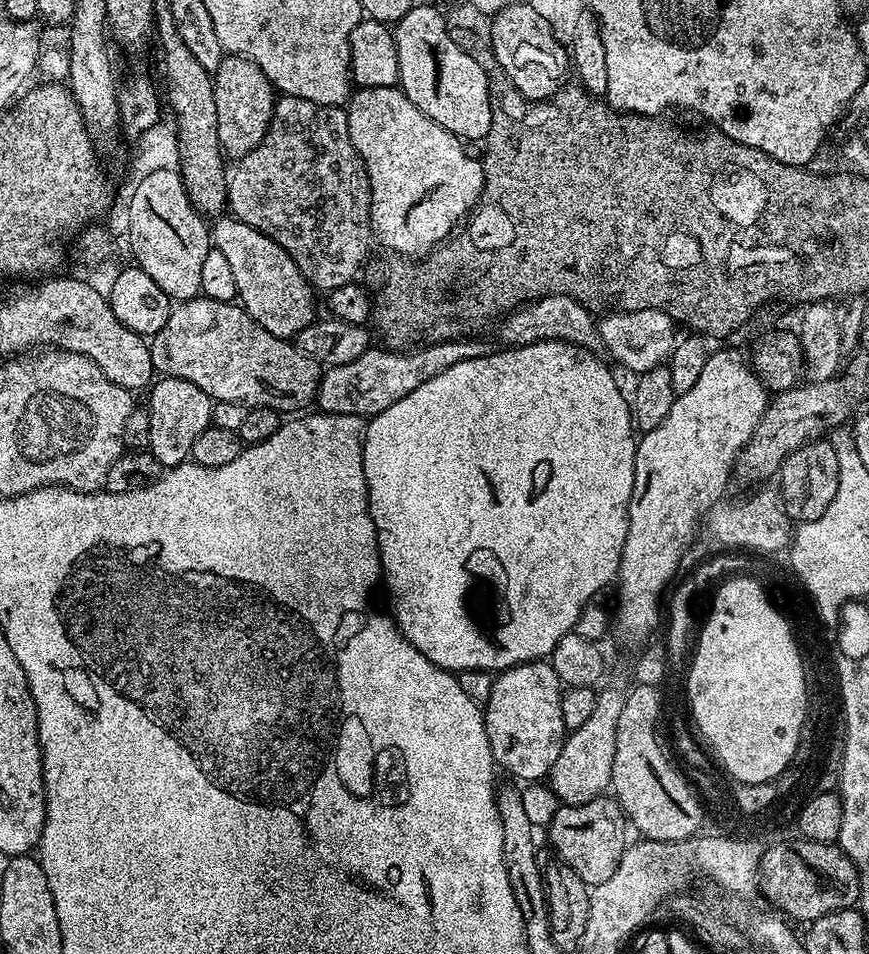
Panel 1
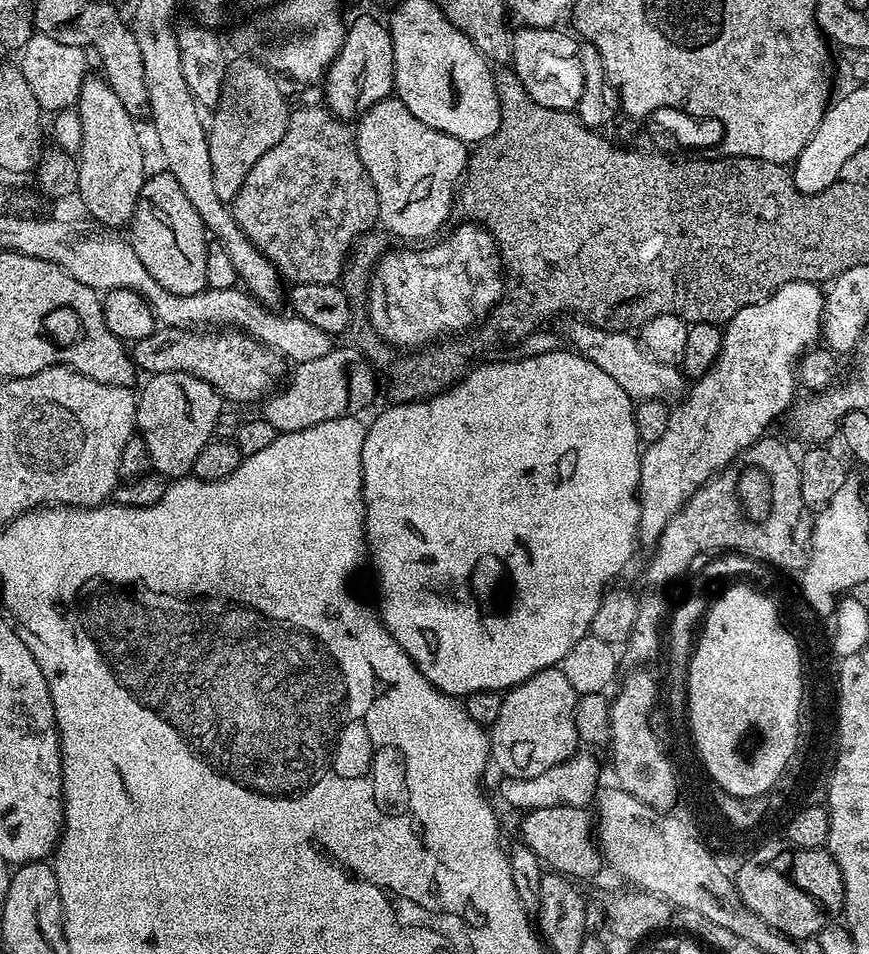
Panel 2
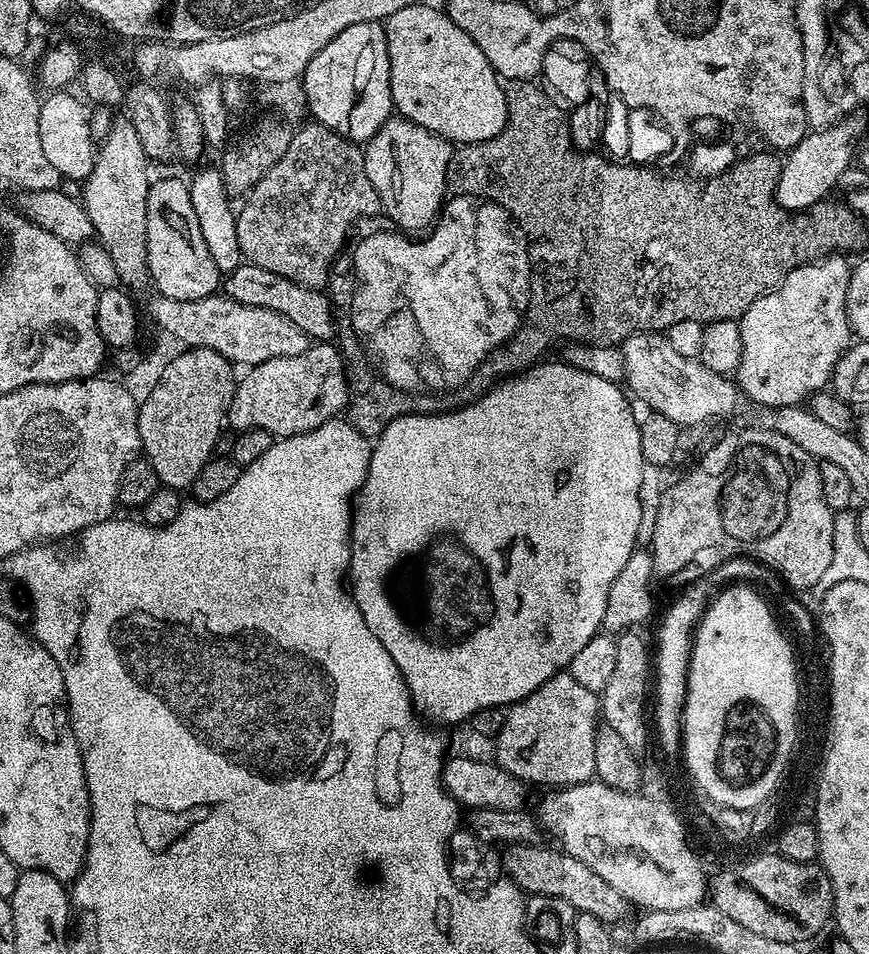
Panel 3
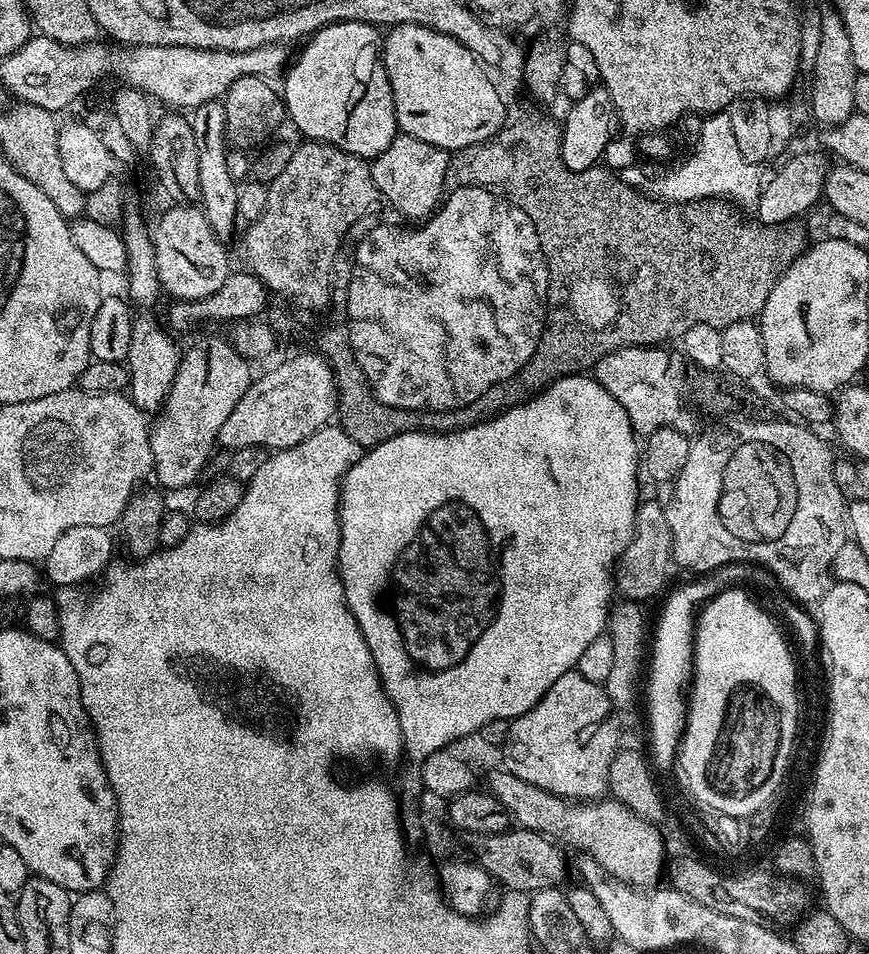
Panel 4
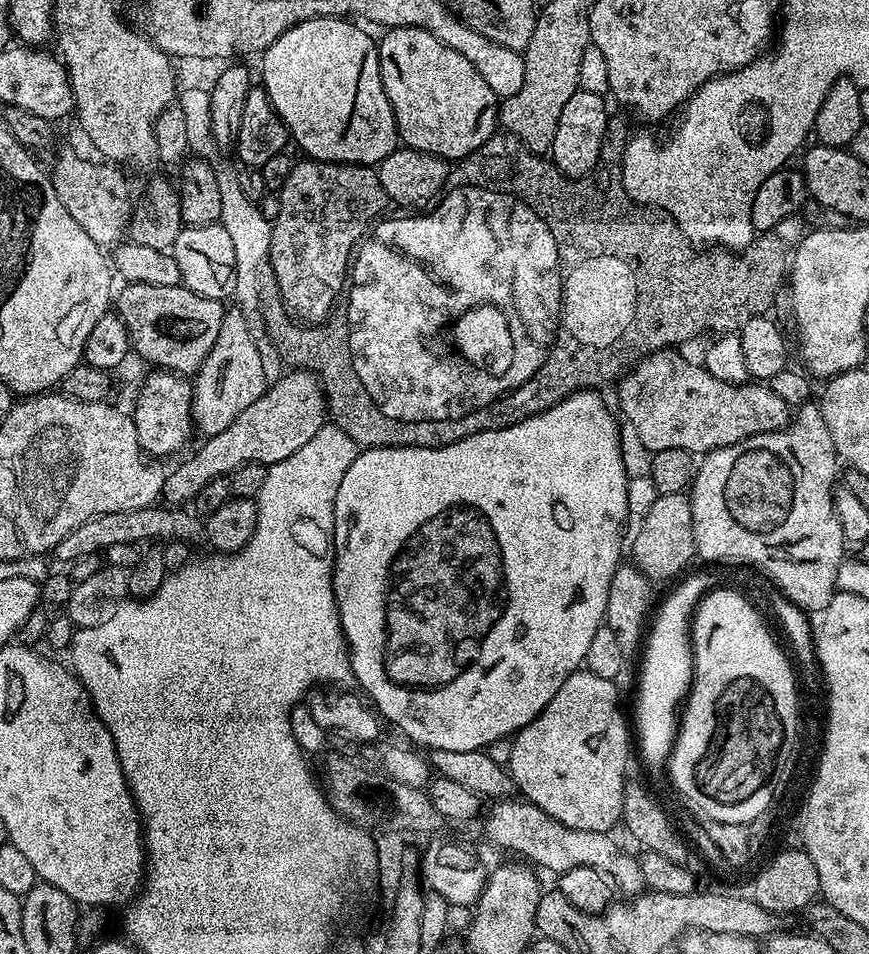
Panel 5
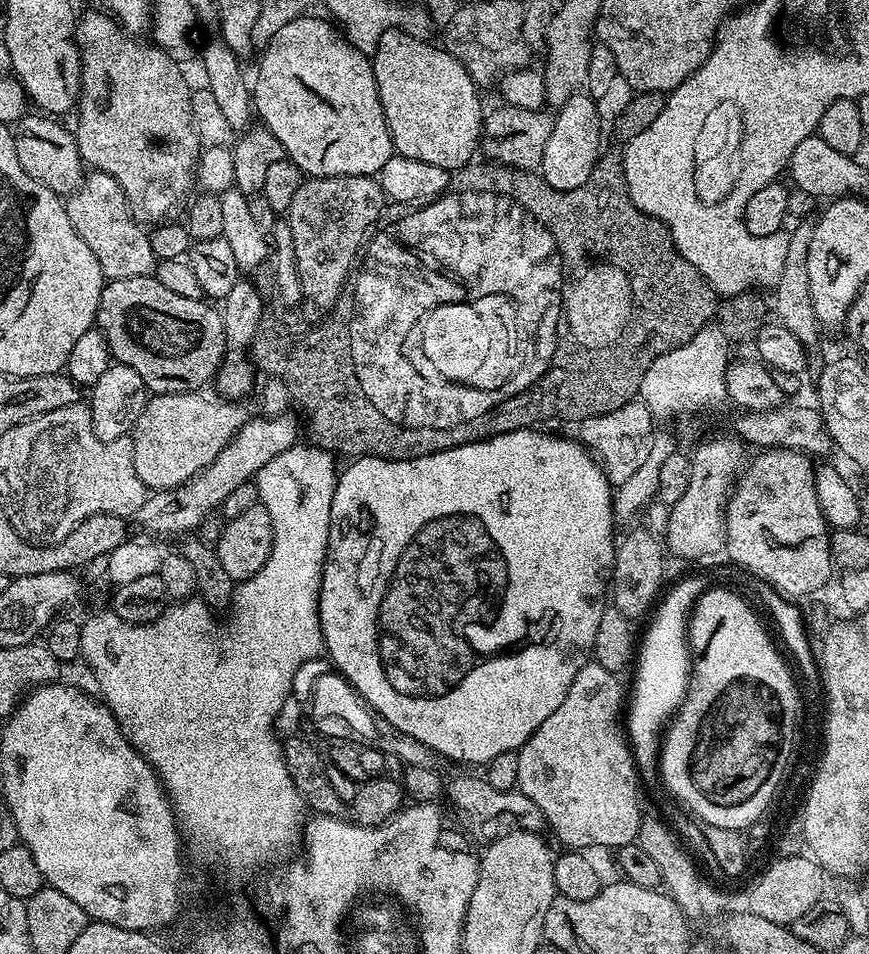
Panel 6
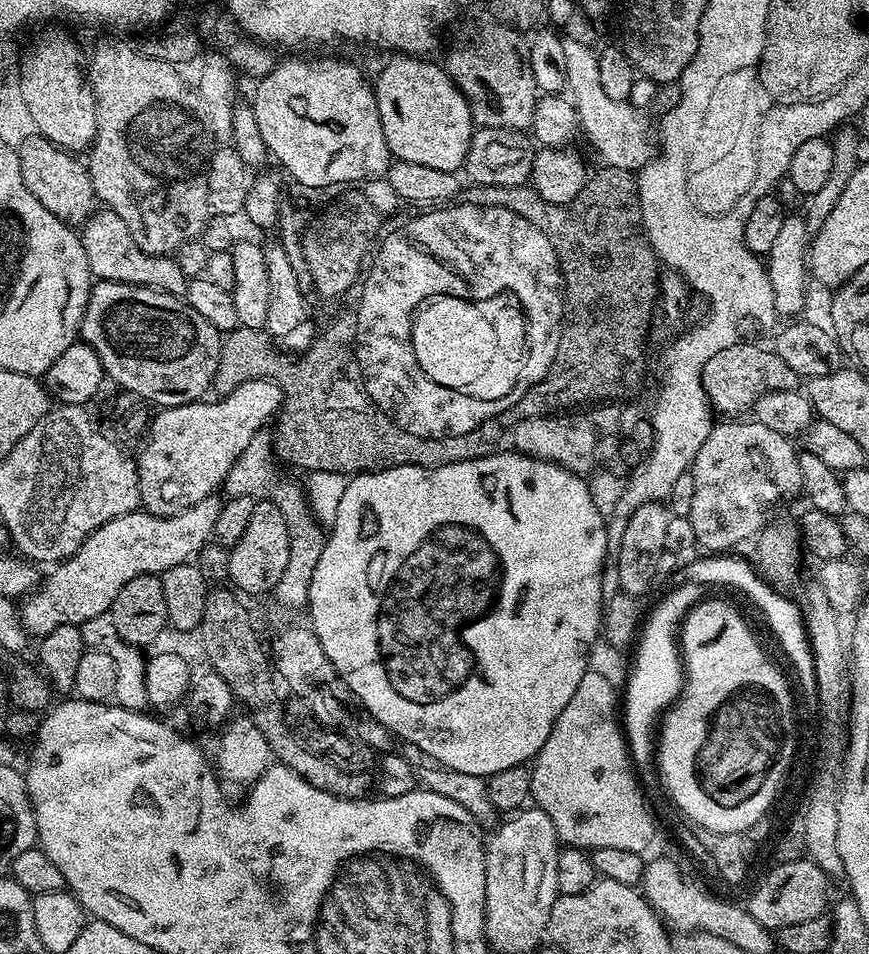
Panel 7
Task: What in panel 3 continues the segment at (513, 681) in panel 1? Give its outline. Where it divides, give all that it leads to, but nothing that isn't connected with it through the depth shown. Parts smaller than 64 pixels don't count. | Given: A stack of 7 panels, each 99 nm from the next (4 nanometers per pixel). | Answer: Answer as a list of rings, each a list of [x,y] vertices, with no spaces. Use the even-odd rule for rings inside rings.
[[[567,671],[542,682],[534,694],[505,711],[505,722],[494,736],[495,763],[517,779],[544,786],[585,784],[596,774],[594,742],[601,719],[600,696],[586,690]]]

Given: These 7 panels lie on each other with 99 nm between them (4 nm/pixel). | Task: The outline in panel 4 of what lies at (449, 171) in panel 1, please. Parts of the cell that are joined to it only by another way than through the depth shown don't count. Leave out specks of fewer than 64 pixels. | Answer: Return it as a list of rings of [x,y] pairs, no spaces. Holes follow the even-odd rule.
[[[397,134],[390,146],[382,150],[371,161],[372,177],[378,186],[381,197],[389,200],[391,207],[405,218],[420,216],[427,218],[436,211],[445,195],[445,180],[449,153],[438,146],[430,146],[430,142],[422,142],[413,136]]]

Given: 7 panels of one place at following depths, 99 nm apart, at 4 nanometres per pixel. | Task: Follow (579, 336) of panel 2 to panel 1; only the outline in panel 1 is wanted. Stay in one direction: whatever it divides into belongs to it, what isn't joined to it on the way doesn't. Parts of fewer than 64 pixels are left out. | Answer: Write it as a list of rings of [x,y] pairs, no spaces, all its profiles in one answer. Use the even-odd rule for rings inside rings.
[[[553,294],[530,299],[519,306],[518,310],[505,315],[498,328],[500,344],[519,346],[537,344],[547,340],[560,340],[563,344],[576,344],[587,352],[599,353],[604,348],[597,321],[592,321],[593,313],[575,300],[573,296]]]

